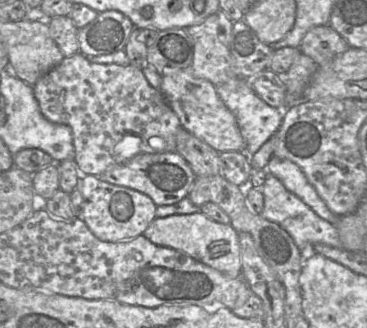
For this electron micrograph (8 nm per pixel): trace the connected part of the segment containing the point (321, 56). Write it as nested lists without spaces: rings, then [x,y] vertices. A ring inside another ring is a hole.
[[[330,25],[311,28],[299,46],[301,52],[309,56],[318,67],[327,64],[350,48],[346,39]]]

